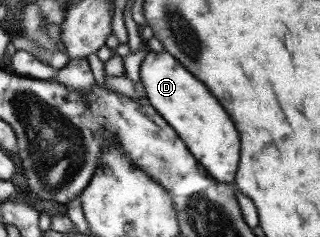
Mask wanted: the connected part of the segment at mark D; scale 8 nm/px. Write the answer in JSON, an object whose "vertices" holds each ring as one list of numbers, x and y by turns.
{"vertices":[[164,50,160,53,146,51,140,63,139,77,146,95,145,102,173,128,199,165,215,181,233,184,239,161,239,135,227,113,205,89,205,85,187,73,187,69,183,69]]}

